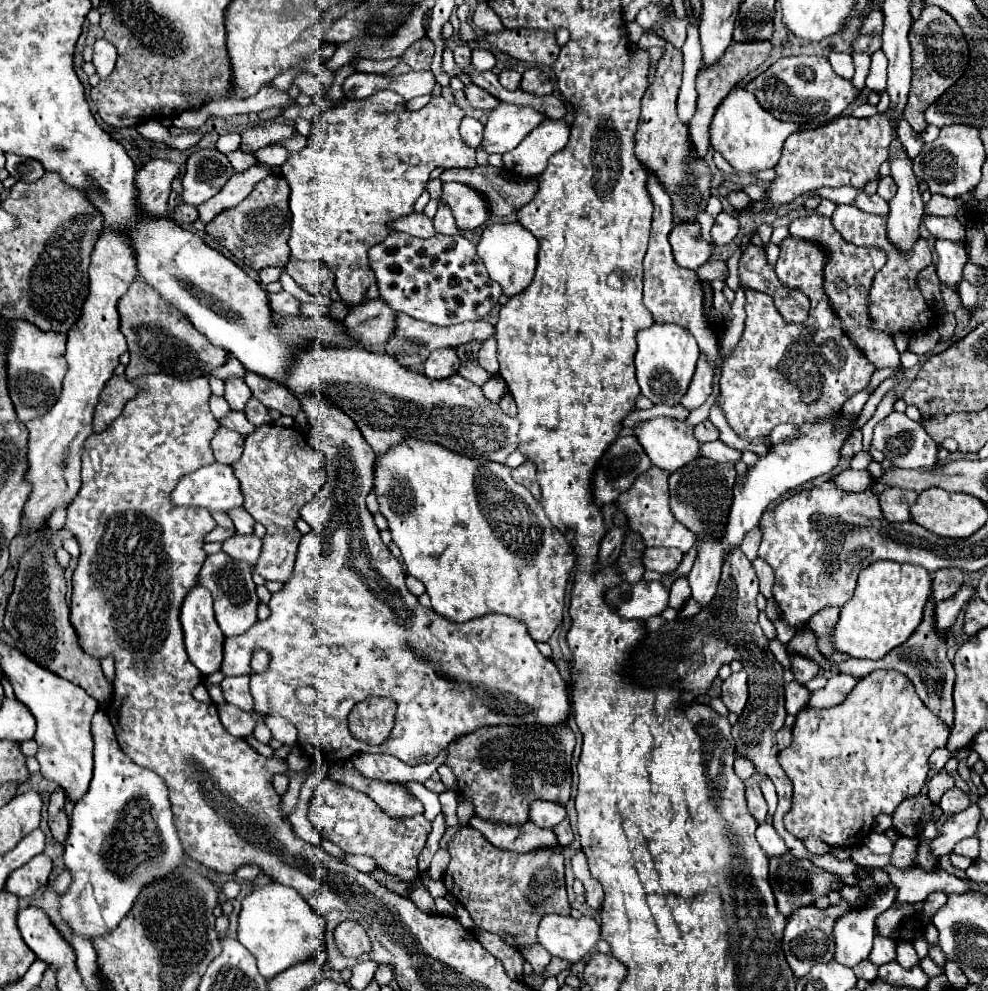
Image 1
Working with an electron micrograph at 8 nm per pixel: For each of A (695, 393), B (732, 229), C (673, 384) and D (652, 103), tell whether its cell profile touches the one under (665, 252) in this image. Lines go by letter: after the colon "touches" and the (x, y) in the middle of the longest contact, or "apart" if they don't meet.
A: touches (706, 359)
B: apart
C: touches (685, 329)
D: touches (665, 191)

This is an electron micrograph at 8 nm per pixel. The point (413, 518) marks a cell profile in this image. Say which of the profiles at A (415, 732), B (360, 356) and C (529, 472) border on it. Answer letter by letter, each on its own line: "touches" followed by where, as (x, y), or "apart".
A: touches (483, 616)
B: touches (444, 448)
C: touches (523, 486)

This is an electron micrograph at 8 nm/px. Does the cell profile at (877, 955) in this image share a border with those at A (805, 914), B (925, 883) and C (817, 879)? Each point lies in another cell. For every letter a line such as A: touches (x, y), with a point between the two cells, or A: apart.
A: apart
B: apart
C: apart

